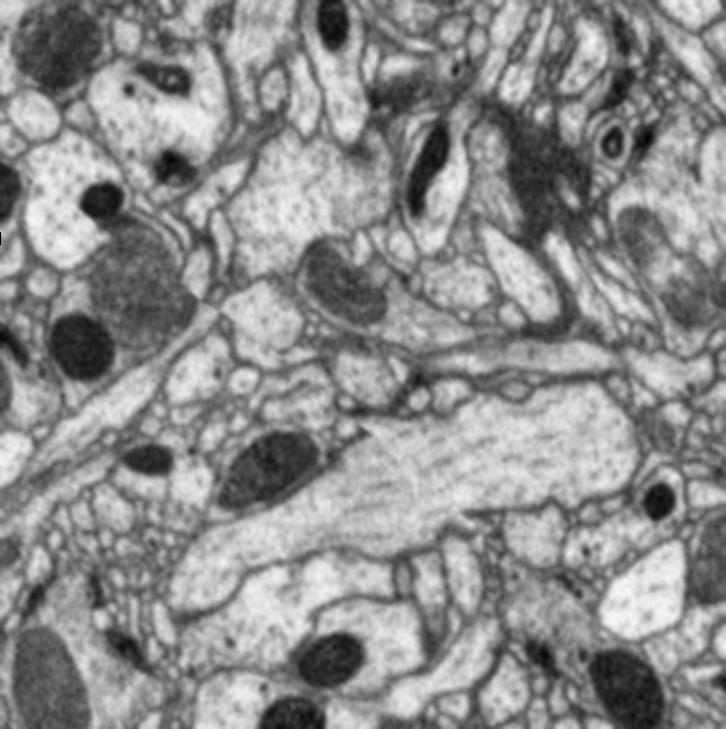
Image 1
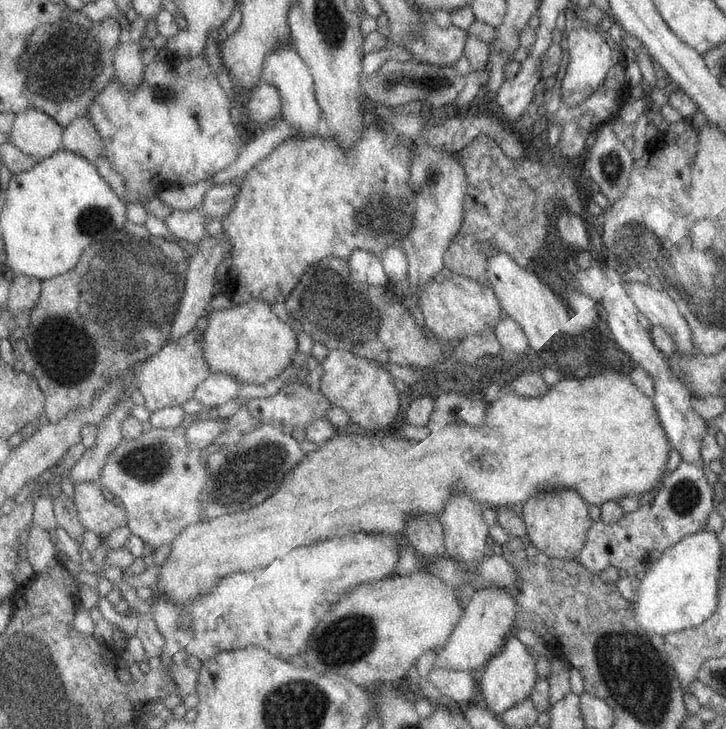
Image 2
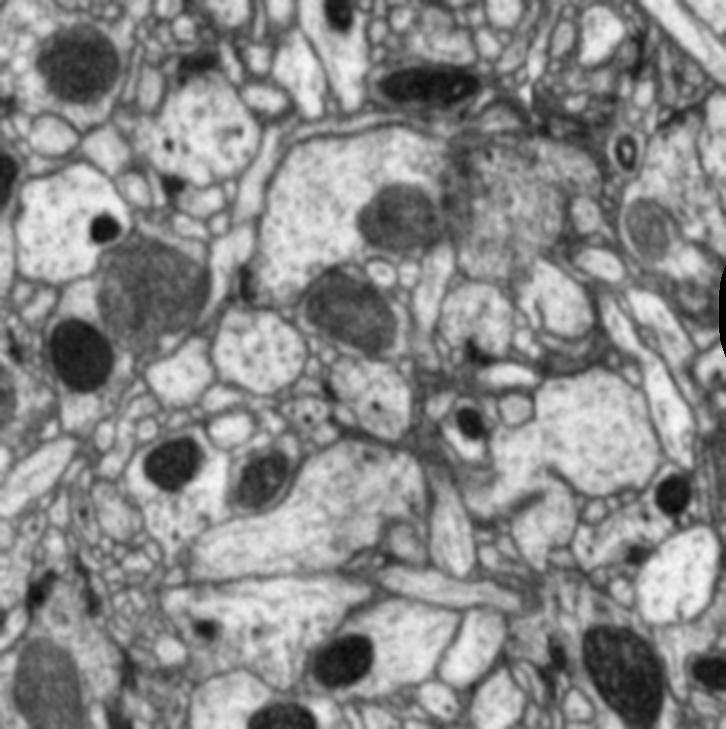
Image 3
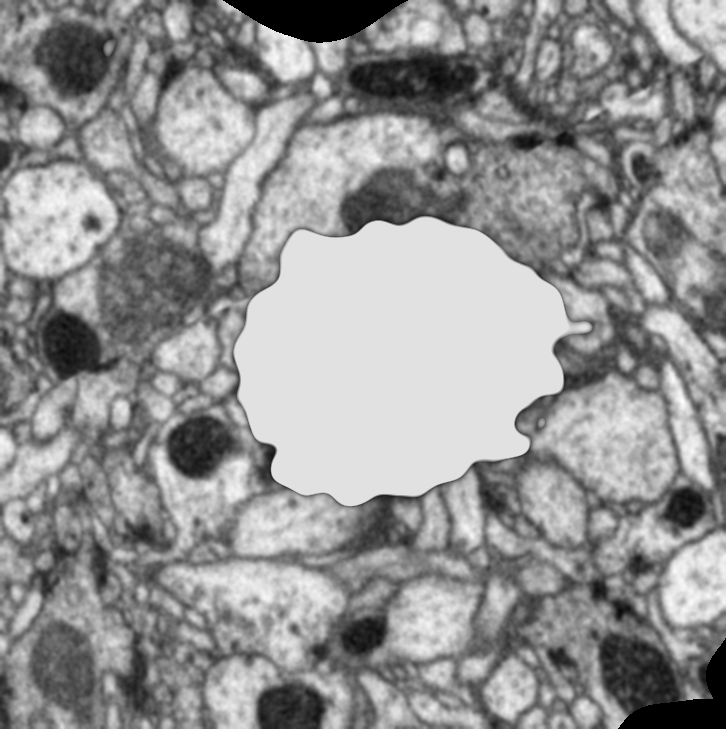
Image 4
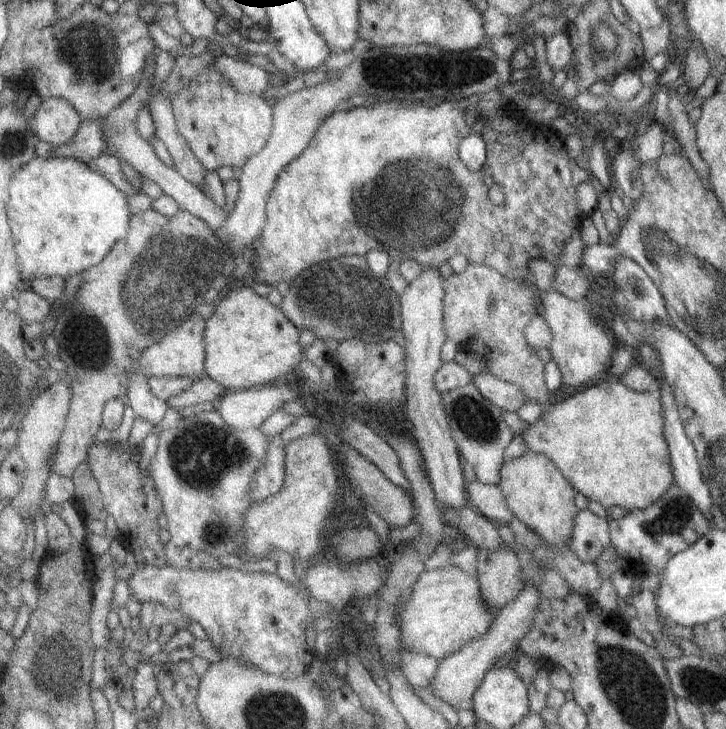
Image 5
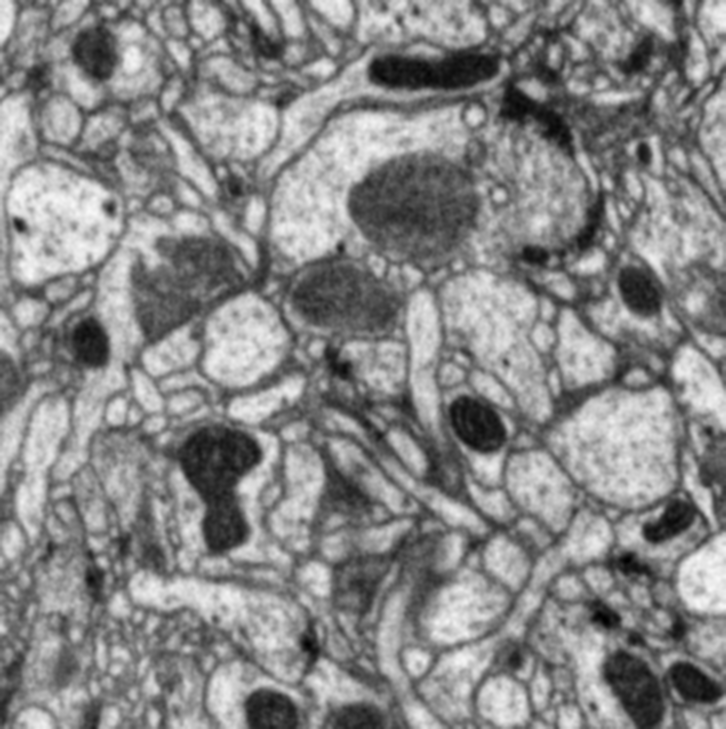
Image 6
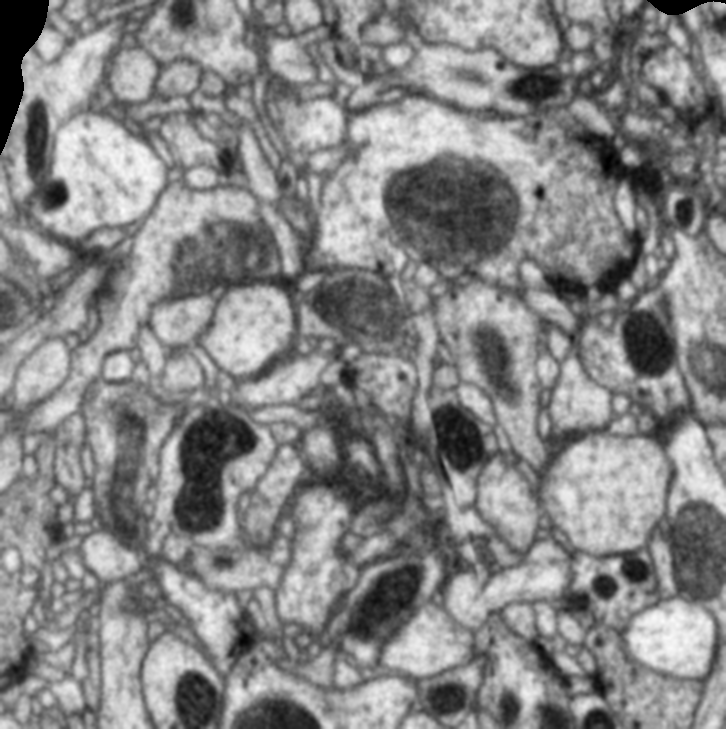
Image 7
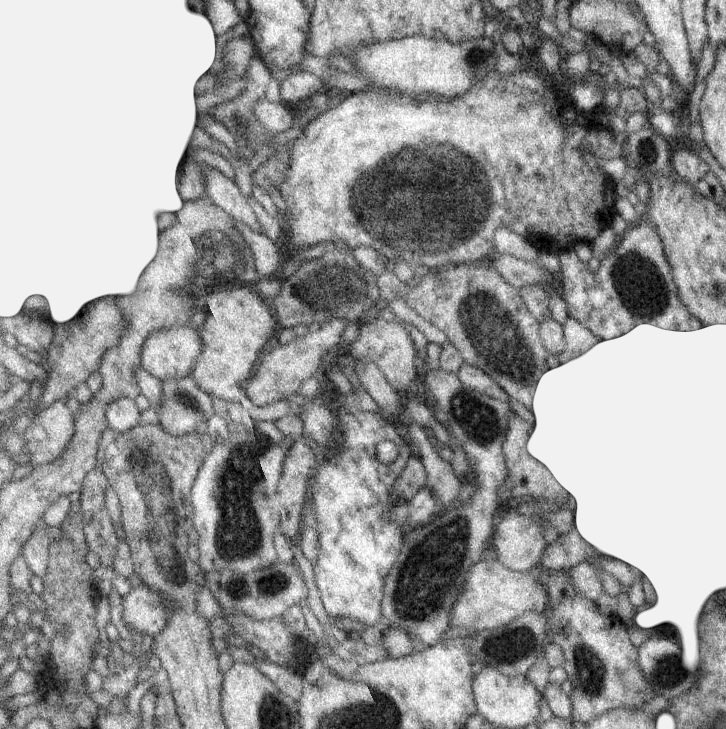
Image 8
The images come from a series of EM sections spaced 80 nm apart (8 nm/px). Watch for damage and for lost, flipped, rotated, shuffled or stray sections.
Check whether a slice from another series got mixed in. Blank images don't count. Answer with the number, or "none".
none

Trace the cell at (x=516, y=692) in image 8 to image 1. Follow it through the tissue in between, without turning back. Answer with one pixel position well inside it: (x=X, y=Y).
(x=506, y=695)

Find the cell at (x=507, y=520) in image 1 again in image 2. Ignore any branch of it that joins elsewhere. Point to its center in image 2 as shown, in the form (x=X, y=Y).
(x=555, y=523)

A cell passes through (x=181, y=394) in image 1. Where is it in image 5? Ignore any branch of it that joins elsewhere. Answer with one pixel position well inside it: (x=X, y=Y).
(x=183, y=354)

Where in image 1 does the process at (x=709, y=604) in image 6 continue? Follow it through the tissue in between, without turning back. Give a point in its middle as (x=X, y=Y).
(x=651, y=596)

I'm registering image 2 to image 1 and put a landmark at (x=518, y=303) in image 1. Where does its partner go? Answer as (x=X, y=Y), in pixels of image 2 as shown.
(x=515, y=320)

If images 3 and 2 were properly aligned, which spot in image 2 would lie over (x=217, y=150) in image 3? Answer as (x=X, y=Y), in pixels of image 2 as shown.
(x=204, y=146)

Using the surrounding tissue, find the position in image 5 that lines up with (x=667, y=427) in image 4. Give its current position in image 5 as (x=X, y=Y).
(x=655, y=433)

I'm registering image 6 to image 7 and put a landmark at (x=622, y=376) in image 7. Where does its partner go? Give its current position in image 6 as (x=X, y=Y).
(x=624, y=330)

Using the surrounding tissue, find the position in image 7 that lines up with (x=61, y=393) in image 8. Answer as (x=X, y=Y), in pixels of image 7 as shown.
(x=64, y=328)

